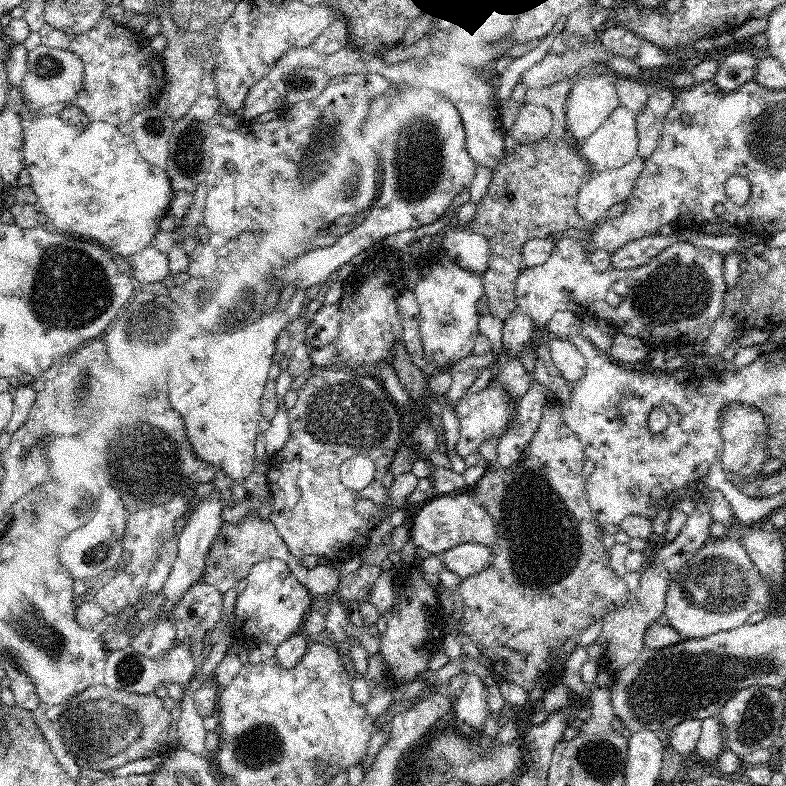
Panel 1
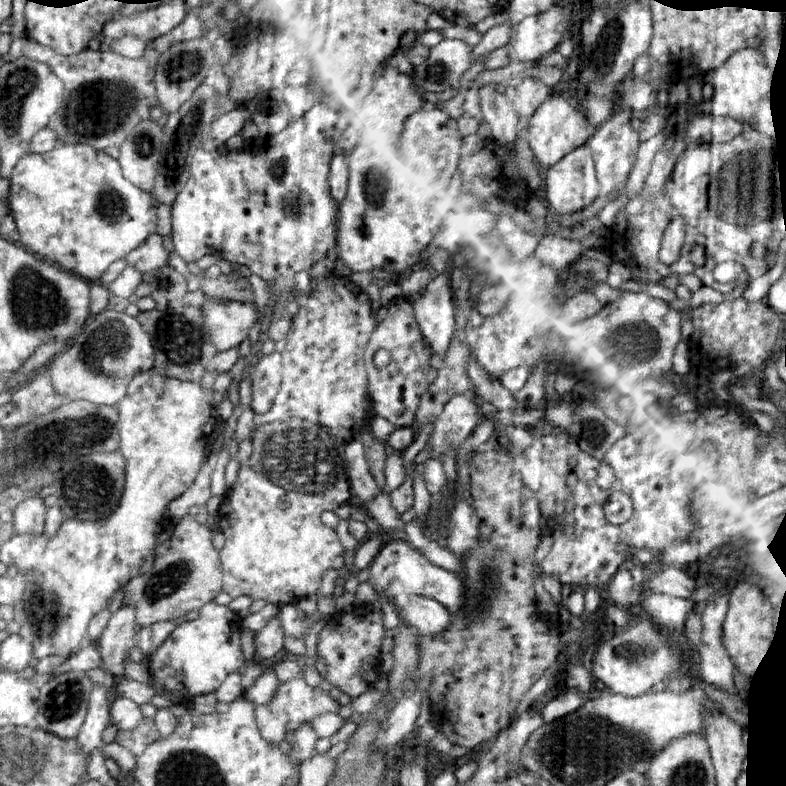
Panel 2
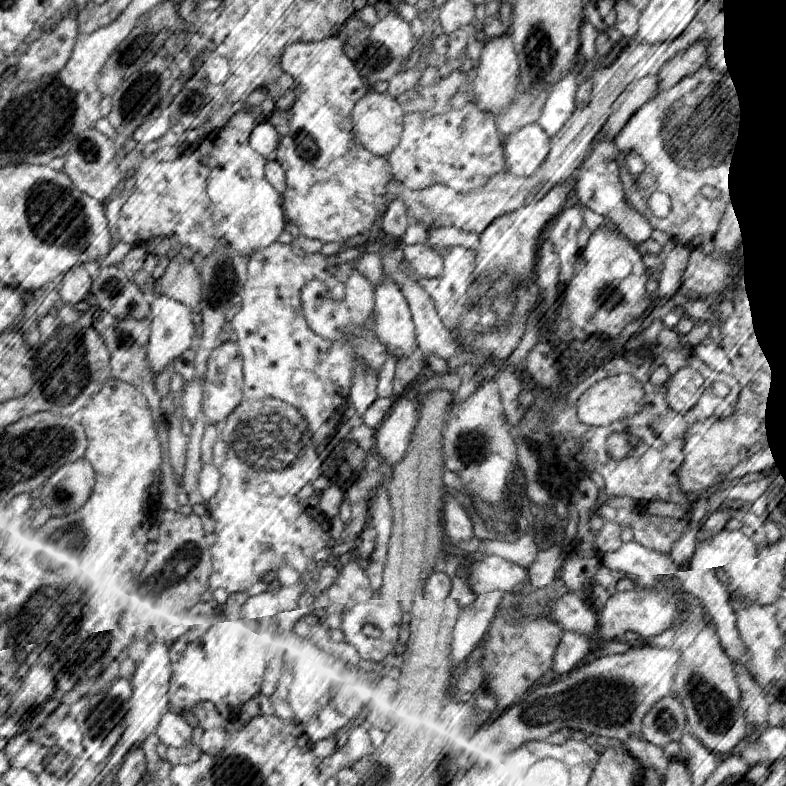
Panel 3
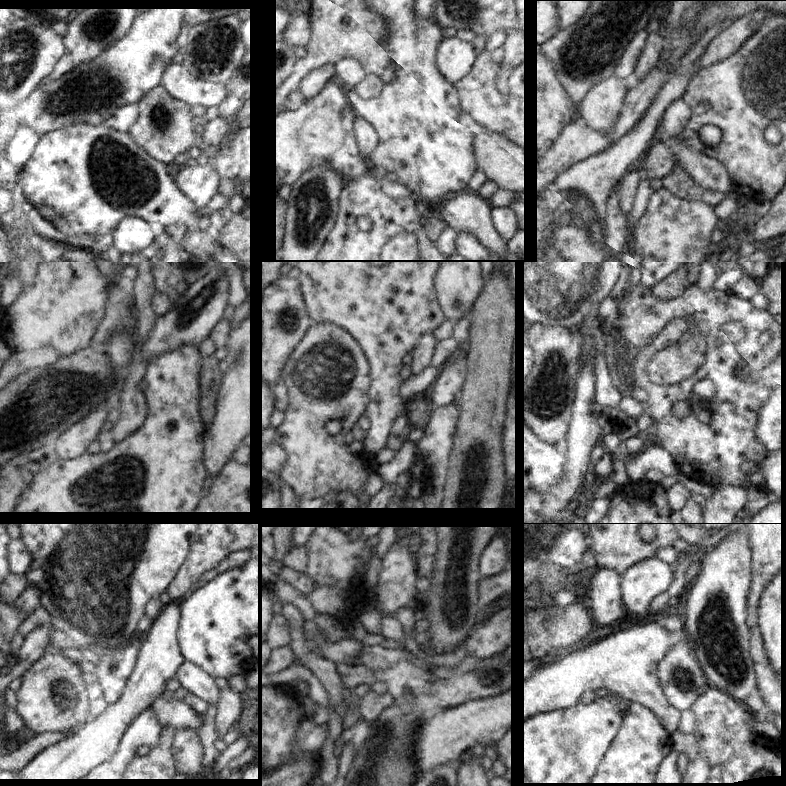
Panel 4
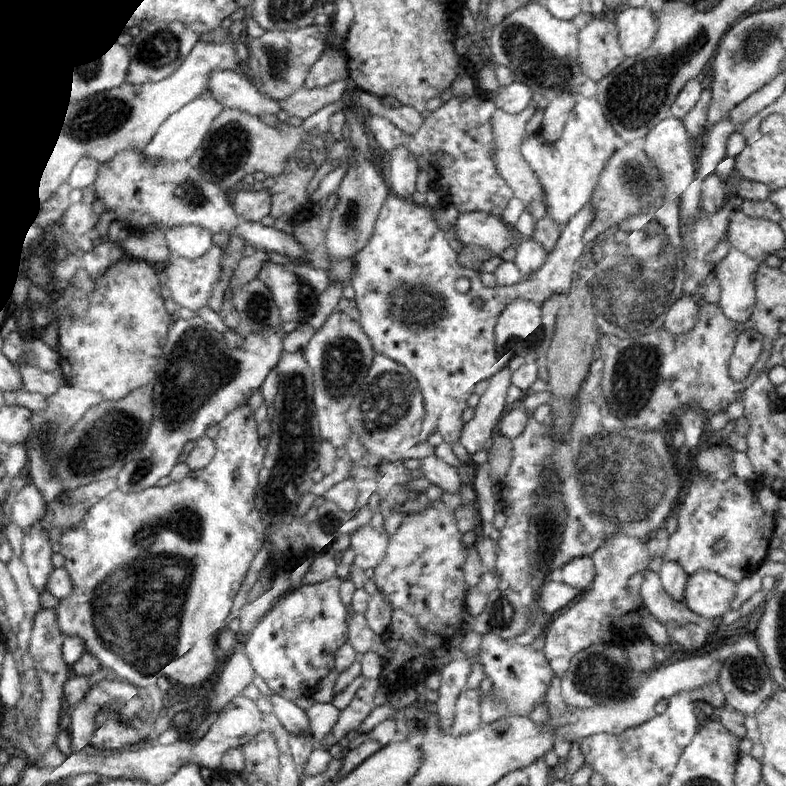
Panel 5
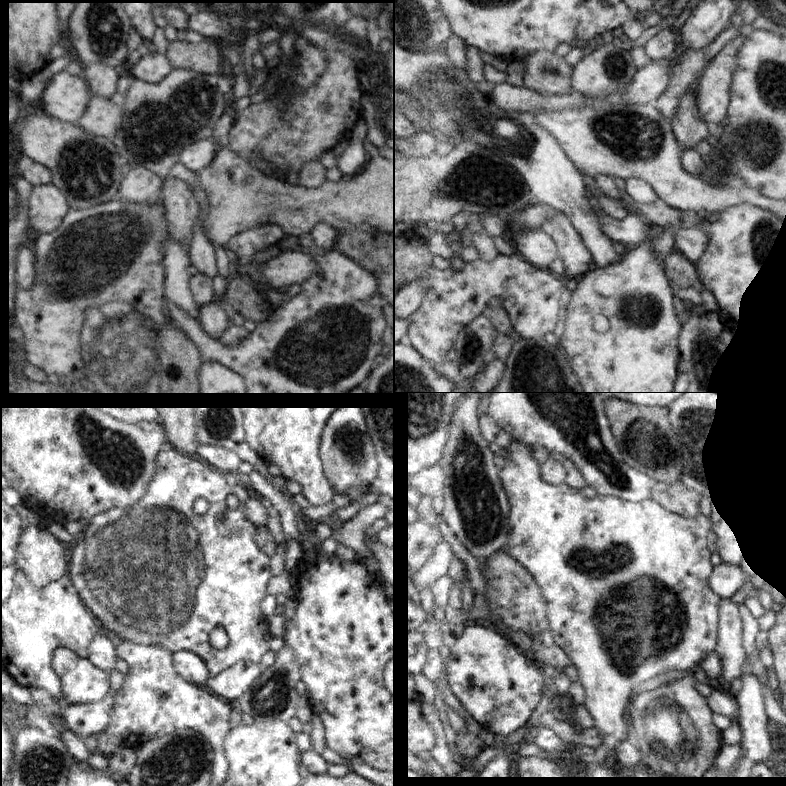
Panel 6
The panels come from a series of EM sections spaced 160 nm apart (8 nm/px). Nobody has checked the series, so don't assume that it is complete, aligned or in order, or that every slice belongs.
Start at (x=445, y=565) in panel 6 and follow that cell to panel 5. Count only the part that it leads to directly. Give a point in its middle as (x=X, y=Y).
(x=371, y=546)

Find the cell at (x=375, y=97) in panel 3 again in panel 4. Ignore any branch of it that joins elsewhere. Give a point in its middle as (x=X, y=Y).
(x=455, y=58)

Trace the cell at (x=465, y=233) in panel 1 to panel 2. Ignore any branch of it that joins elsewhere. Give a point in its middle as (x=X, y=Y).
(x=435, y=311)

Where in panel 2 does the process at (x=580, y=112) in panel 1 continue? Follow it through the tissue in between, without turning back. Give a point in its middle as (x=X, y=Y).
(x=557, y=128)

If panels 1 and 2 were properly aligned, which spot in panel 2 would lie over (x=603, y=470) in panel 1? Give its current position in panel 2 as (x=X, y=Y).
(x=546, y=524)

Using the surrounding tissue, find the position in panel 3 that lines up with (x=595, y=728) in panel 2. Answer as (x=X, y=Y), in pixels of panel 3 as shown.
(x=623, y=671)

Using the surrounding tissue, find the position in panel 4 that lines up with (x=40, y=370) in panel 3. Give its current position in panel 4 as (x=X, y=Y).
(x=94, y=304)

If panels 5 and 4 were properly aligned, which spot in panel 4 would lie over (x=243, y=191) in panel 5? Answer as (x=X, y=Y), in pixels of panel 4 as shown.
(x=184, y=177)

